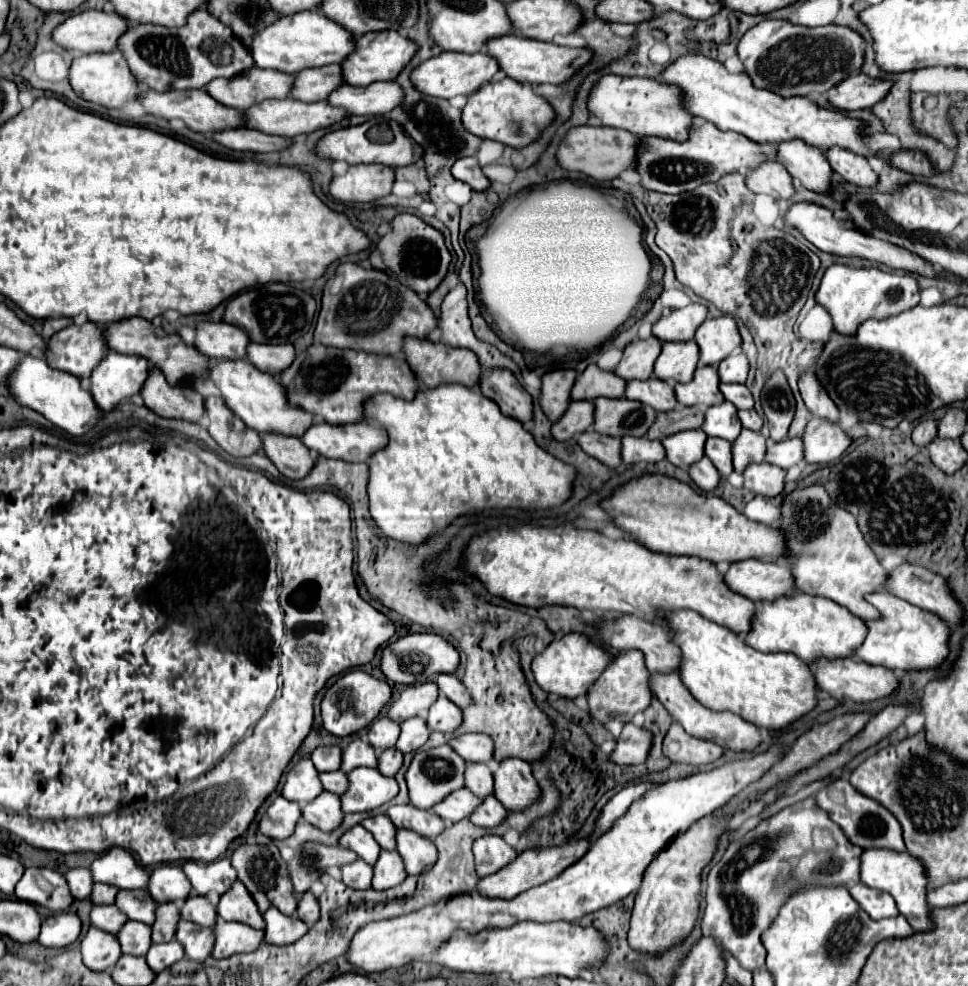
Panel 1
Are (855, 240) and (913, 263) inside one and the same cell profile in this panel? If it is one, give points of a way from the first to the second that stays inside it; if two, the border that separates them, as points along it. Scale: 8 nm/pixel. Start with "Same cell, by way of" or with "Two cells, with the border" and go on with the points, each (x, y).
Same cell, by way of (873, 244)

